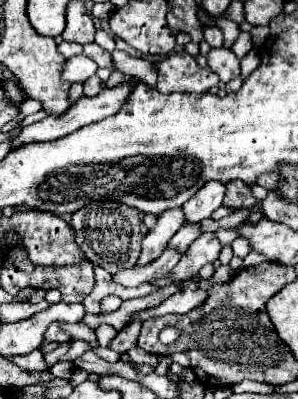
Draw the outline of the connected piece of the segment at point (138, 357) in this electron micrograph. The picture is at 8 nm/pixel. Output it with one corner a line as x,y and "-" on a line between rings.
138,346
131,348
128,352
131,360
137,365
158,365
158,356
154,354
149,354

